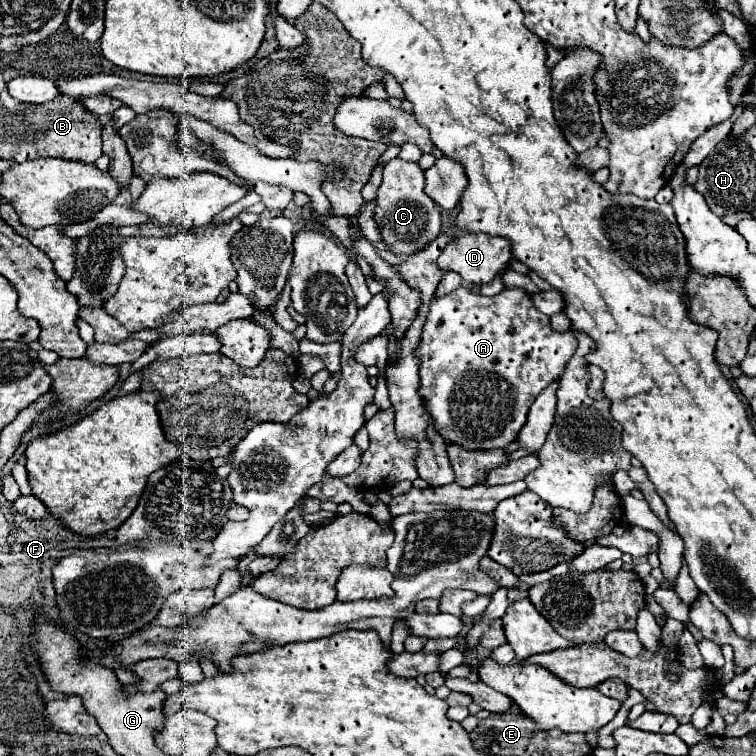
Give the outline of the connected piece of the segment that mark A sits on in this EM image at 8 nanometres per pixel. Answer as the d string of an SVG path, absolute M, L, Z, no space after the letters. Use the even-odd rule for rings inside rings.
M459 287L451 293L447 293L445 297L433 297L431 301L431 309L429 309L429 317L425 321L423 333L421 333L421 395L425 397L425 409L429 409L429 413L435 419L435 429L447 439L453 441L461 447L467 449L495 449L495 447L507 447L509 443L513 443L517 439L517 433L521 431L521 427L527 421L527 413L529 407L533 405L533 401L537 399L537 395L549 385L553 383L559 375L561 369L565 369L569 357L573 355L573 351L577 349L577 339L575 333L569 329L565 333L553 331L549 325L549 317L539 313L533 303L529 301L529 295L523 289L505 289L495 297L485 297L485 295L473 295L467 289Z

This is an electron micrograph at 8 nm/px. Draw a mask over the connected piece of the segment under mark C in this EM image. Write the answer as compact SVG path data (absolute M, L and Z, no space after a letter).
M395 157L383 167L383 183L377 189L377 209L373 217L377 217L377 225L381 225L381 233L385 233L383 241L397 255L417 253L439 235L441 209L423 193L423 181L423 171L417 163Z

